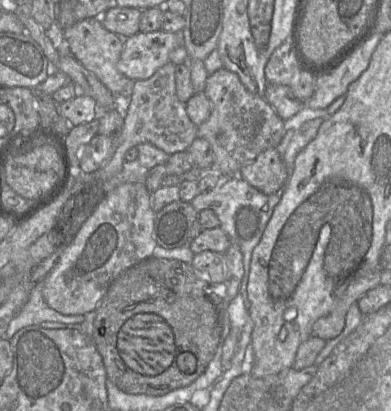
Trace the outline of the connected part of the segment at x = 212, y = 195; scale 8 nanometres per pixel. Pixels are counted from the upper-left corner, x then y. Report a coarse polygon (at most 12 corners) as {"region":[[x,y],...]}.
{"region":[[239,177],[190,201],[213,210],[243,255],[239,287],[248,311],[252,253],[283,196]]}

